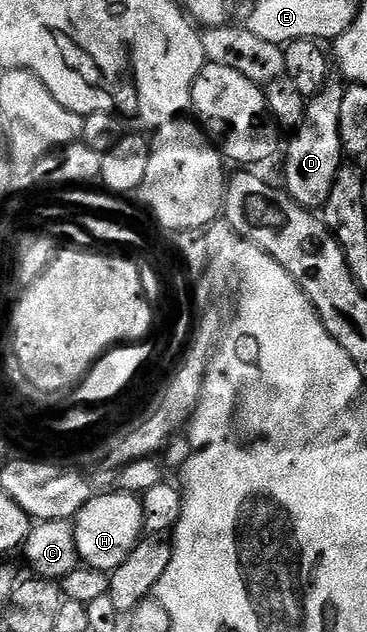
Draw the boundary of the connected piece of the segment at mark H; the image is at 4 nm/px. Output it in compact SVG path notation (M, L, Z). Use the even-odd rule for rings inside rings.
M96 493L73 519L79 561L86 569L108 572L115 570L125 564L129 552L133 552L140 538L144 537L142 501L136 495L118 493Z

